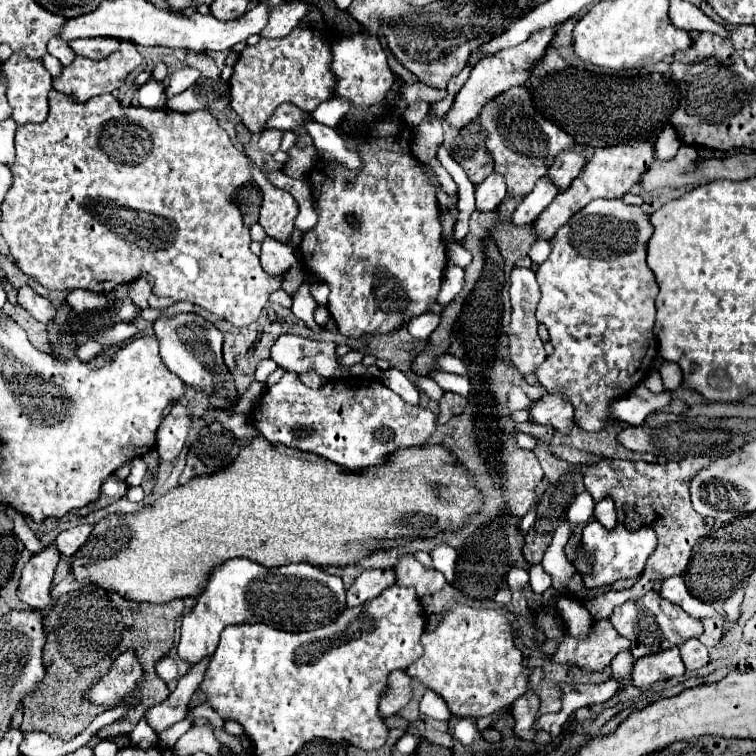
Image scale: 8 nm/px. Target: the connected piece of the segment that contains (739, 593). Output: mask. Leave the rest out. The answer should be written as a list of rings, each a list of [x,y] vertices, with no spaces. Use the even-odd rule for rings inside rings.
[[[739,585],[730,597],[726,598],[723,603],[723,609],[726,614],[725,619],[736,620],[739,617],[739,608],[744,598],[744,587]]]

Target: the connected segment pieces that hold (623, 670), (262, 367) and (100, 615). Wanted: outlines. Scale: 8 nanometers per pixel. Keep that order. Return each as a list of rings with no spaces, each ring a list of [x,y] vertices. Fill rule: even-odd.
[[[626,651],[626,653],[618,653],[616,659],[610,665],[612,667],[612,677],[616,677],[616,681],[620,681],[620,689],[630,685],[632,663],[634,663],[634,657],[630,655],[630,651]]]
[[[264,359],[264,361],[256,367],[256,375],[254,375],[254,379],[256,379],[258,383],[262,383],[262,385],[264,385],[264,383],[266,383],[266,379],[268,379],[268,375],[270,375],[270,373],[274,373],[274,371],[276,371],[276,367],[278,367],[278,365],[276,365],[272,359]]]
[[[94,583],[62,595],[50,615],[44,617],[46,645],[42,649],[42,661],[46,677],[38,689],[34,689],[34,693],[28,693],[24,699],[24,721],[20,729],[24,733],[46,731],[62,741],[74,739],[92,723],[96,715],[104,711],[104,705],[94,705],[86,699],[90,687],[96,685],[104,673],[108,673],[118,655],[124,651],[134,651],[144,669],[144,677],[138,689],[122,701],[122,705],[132,709],[128,709],[128,713],[119,719],[119,728],[108,725],[98,731],[98,737],[108,739],[114,737],[114,733],[117,736],[119,733],[131,733],[146,709],[150,705],[162,703],[170,693],[168,685],[154,673],[154,665],[174,647],[174,625],[182,613],[182,599],[172,599],[170,603],[162,605],[136,603]]]

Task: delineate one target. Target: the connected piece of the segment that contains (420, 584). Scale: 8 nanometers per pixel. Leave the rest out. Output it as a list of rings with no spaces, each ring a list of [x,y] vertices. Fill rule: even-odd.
[[[404,555],[404,557],[398,557],[396,583],[404,587],[414,587],[418,597],[424,597],[424,595],[432,595],[438,589],[442,589],[446,579],[442,573],[434,569],[432,571],[424,569],[412,555]]]

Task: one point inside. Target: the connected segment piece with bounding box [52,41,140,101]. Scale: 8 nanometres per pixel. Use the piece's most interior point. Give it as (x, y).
(85, 78)

